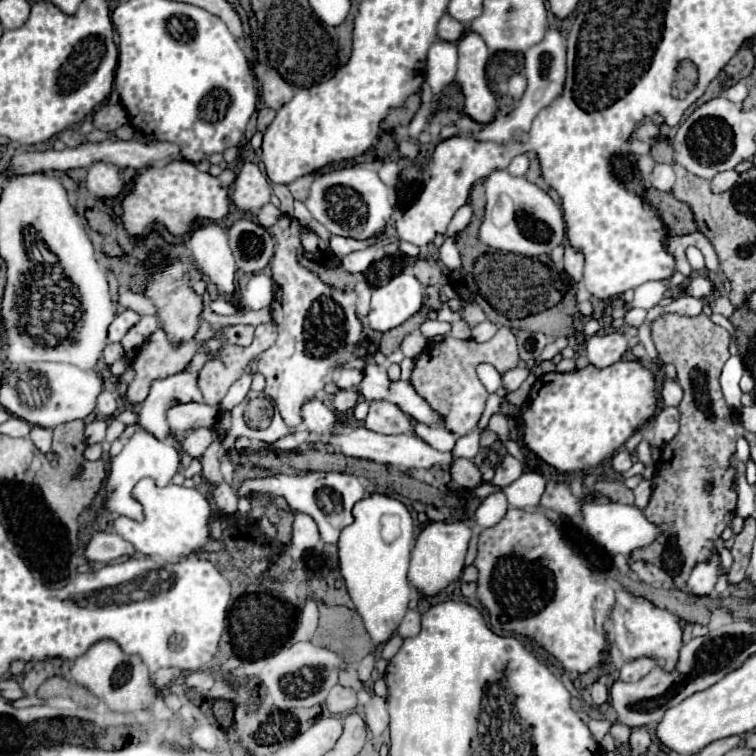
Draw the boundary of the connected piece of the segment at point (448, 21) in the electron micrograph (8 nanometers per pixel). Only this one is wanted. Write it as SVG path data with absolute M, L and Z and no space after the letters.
M444 14L438 20L438 38L446 40L446 42L458 42L458 38L462 38L464 34L464 24L460 24L458 20L450 18L450 14Z

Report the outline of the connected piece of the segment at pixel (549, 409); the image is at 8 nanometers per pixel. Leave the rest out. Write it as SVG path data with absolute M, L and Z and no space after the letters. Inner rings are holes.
M620 360L606 370L594 370L594 366L586 366L584 370L570 374L552 372L542 376L540 382L542 386L534 386L534 390L530 392L528 408L522 414L522 434L526 446L560 472L576 472L602 464L626 444L626 440L640 428L642 422L646 422L654 414L656 408L654 374L640 362Z

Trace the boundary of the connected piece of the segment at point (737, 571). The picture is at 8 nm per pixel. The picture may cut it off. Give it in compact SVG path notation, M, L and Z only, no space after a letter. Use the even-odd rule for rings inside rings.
M736 560L734 562L734 566L730 568L730 572L728 572L728 584L732 584L732 586L738 586L742 580L744 580L744 574L746 574L746 562L744 560Z

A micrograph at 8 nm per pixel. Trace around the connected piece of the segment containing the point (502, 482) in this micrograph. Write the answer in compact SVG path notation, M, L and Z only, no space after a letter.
M506 454L504 460L502 460L502 464L496 468L496 474L494 474L494 478L492 478L492 484L494 484L496 488L506 488L506 486L510 486L514 480L518 480L522 474L524 474L524 464L522 464L518 458Z

